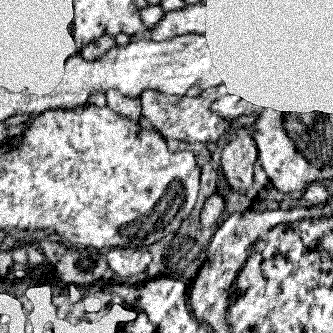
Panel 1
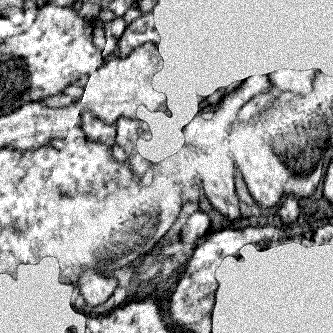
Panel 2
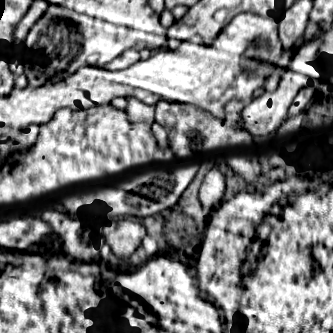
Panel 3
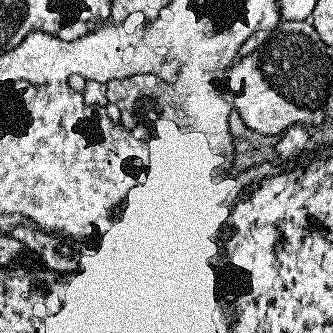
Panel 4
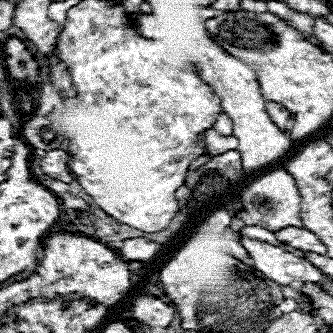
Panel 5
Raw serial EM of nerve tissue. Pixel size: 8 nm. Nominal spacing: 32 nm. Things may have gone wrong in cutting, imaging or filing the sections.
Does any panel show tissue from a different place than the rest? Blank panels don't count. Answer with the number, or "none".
none

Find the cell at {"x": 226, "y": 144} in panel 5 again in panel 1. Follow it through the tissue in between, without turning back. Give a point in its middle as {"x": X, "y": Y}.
{"x": 124, "y": 107}

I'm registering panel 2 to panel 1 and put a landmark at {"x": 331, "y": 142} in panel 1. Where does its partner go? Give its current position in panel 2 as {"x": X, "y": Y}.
{"x": 307, "y": 141}

